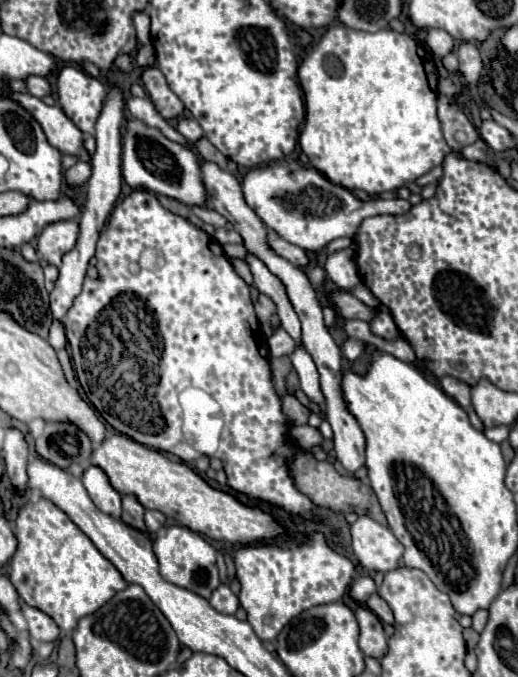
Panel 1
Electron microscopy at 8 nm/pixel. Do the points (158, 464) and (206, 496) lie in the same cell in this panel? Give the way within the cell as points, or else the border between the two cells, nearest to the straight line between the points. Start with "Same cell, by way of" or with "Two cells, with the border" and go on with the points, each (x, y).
Same cell, by way of (190, 487), (205, 490)

